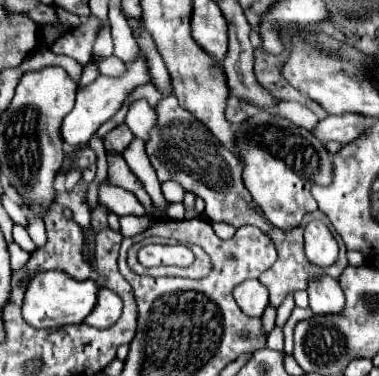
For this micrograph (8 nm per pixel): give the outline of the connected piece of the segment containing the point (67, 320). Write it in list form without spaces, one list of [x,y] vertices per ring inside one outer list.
[[[43,271],[29,279],[25,297],[23,297],[21,315],[31,327],[37,327],[37,329],[55,329],[71,323],[81,323],[95,307],[97,291],[99,287],[93,279],[75,281],[63,271]]]

